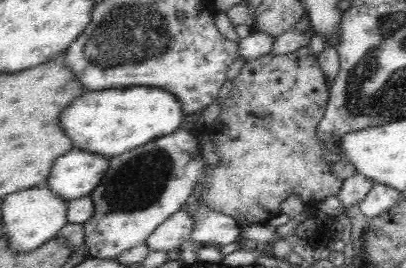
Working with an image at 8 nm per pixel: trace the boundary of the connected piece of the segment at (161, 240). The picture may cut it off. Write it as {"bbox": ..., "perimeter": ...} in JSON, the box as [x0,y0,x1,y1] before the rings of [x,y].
{"bbox":[144,210,193,252],"perimeter":[[[178,210],[162,222],[144,242],[148,252],[165,252],[178,249],[184,242],[191,240],[193,218],[187,210]]]}

